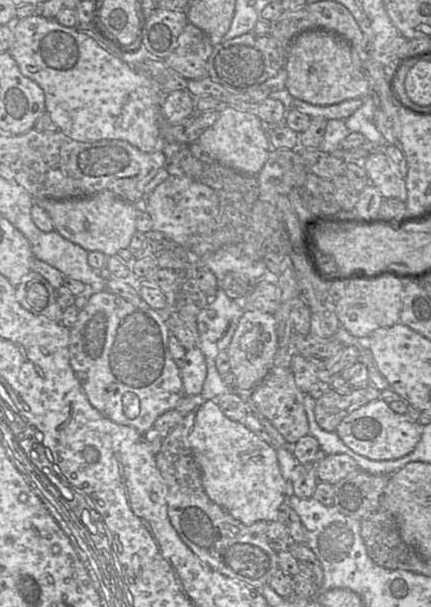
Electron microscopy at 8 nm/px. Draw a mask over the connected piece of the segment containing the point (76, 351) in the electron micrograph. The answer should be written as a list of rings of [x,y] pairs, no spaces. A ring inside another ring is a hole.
[[[89,291],[88,303],[79,311],[78,320],[69,332],[70,366],[88,401],[110,421],[147,433],[160,415],[174,408],[186,395],[180,368],[168,349],[170,331],[162,313],[152,308],[141,310],[108,291]]]

